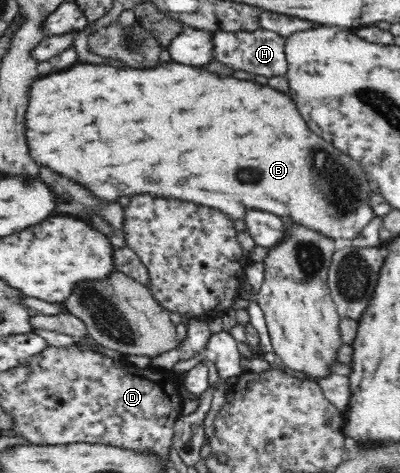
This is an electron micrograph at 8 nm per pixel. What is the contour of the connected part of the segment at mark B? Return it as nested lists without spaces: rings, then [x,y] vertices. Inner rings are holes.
[[[172,61],[144,71],[85,62],[71,67],[66,73],[48,74],[32,83],[26,109],[26,141],[38,165],[86,187],[102,201],[148,193],[213,207],[233,220],[243,219],[248,209],[261,209],[287,216],[334,240],[358,237],[375,217],[368,204],[373,193],[366,172],[314,133],[289,95],[234,77],[220,79],[198,67],[174,65]],[[246,149],[266,151],[254,157]]]

